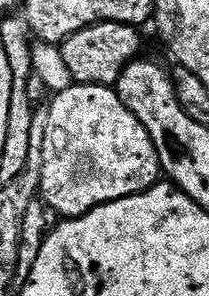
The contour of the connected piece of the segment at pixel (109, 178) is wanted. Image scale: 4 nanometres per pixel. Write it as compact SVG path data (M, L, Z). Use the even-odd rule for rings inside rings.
M74 83L72 88L56 93L48 101L47 134L43 134L43 178L40 199L58 217L86 216L93 208L145 192L158 183L161 163L147 130L127 110L112 87Z

